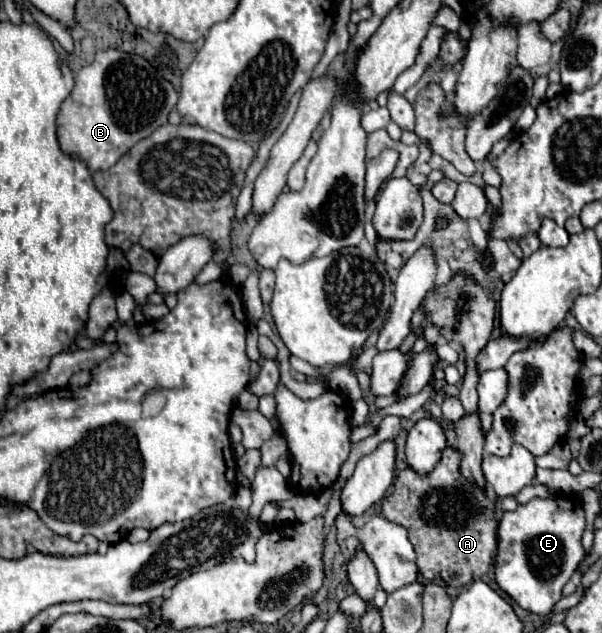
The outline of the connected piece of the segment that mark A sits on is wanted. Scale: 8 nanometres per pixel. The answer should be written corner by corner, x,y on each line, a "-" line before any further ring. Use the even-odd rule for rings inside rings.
448,445
434,473
422,477
406,467
396,475
394,491
382,499
382,515
408,529
418,555
418,569
426,581
466,587
490,569
496,553
496,499
488,487
472,485
460,473
460,453

